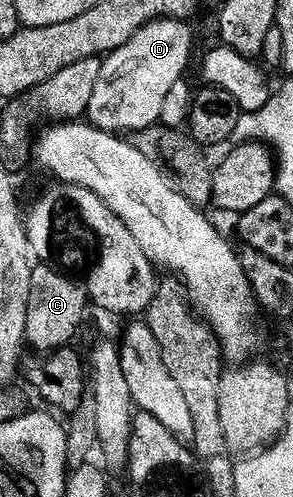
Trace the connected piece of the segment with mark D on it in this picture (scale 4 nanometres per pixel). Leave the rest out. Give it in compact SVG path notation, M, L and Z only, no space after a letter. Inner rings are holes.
M152 19L138 31L121 49L103 59L101 77L97 77L97 86L93 88L93 97L89 97L86 118L91 126L112 133L134 133L156 126L165 106L166 95L173 90L173 85L188 74L187 66L191 63L191 31L181 19Z

